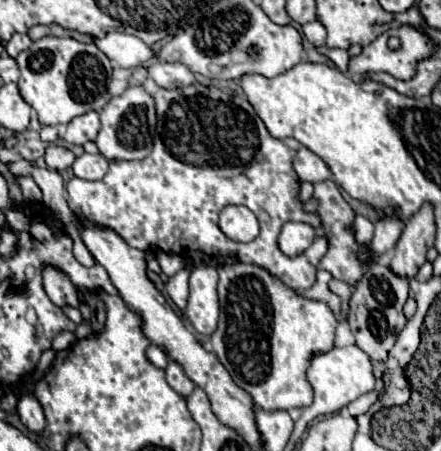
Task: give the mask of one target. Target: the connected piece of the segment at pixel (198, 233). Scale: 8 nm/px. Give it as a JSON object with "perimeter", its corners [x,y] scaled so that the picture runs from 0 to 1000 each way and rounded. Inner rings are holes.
{"perimeter":[[[438,186],[424,195],[374,200],[361,195],[347,208],[356,226],[356,297],[361,319],[351,319],[347,337],[306,359],[247,359],[247,381],[215,404],[161,395],[147,412],[152,421],[152,452],[166,475],[220,506],[247,506],[265,514],[297,550],[311,554],[370,554],[388,563],[406,563],[410,572],[429,572],[438,581],[456,581],[469,590],[501,590],[515,581],[556,581],[583,585],[615,608],[633,612],[651,634],[669,643],[692,643],[714,630],[719,585],[741,559],[741,523],[714,528],[714,537],[673,572],[646,568],[628,545],[628,523],[651,488],[660,492],[692,492],[710,506],[728,501],[728,483],[719,470],[692,470],[687,448],[678,443],[678,412],[683,399],[669,386],[660,355],[678,333],[678,315],[669,306],[651,306],[651,324],[642,310],[619,306],[596,266],[578,253],[569,231],[556,217],[524,213],[488,191],[469,195],[460,186]],[[519,452],[556,452],[587,488],[592,514],[587,523],[565,537],[528,537],[519,532],[497,506],[497,470]]]}

